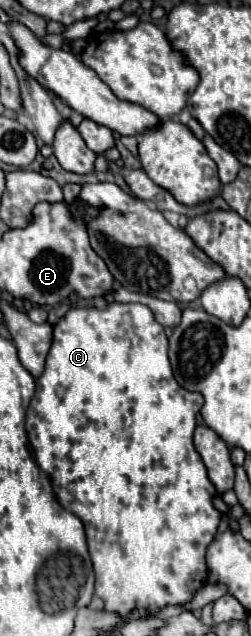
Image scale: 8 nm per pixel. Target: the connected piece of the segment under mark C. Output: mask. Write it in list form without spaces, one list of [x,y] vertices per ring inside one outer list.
[[[110,302],[104,310],[72,308],[54,326],[54,340],[46,358],[46,370],[36,380],[36,392],[26,412],[26,432],[38,466],[46,470],[52,480],[58,502],[62,504],[62,508],[76,514],[86,528],[88,548],[90,548],[94,574],[96,574],[96,594],[106,602],[104,610],[108,612],[118,612],[120,616],[126,618],[132,608],[158,610],[168,604],[184,604],[206,582],[208,570],[204,562],[204,550],[208,548],[208,542],[212,542],[212,538],[216,536],[220,524],[220,512],[212,504],[212,496],[216,494],[216,490],[212,490],[212,482],[208,482],[204,464],[200,462],[200,456],[192,446],[196,416],[202,404],[204,404],[202,394],[188,392],[174,380],[168,362],[168,338],[164,334],[164,328],[156,322],[148,306]]]

